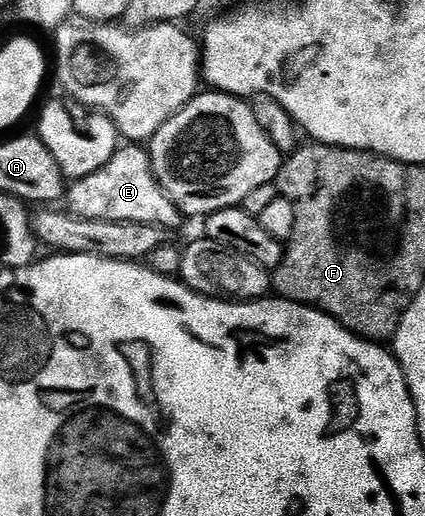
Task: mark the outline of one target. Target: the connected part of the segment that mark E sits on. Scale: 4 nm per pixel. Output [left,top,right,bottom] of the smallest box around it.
[68,145,183,229]

